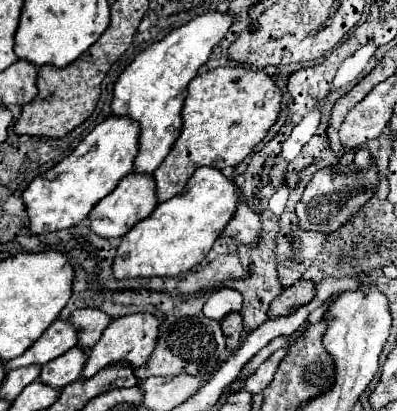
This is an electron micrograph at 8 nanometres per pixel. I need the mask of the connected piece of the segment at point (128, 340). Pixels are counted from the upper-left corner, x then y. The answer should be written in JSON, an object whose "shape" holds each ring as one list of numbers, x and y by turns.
{"shape":[[134,313,134,315,126,315,126,317,118,317,114,319,106,331,102,333,100,341,90,349,86,367,82,371,82,377,94,377,100,369,104,369,106,365,114,363,114,361,128,361,132,367,140,367,144,365,154,347,156,347,156,339,158,339,158,319,152,313]]}

